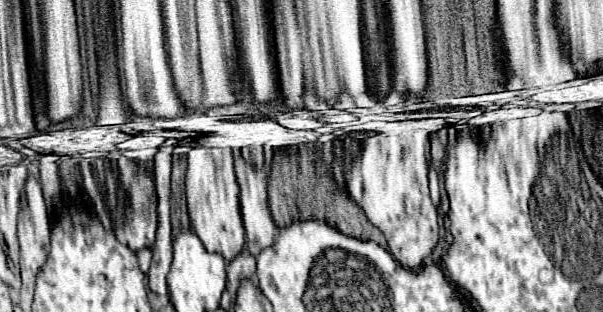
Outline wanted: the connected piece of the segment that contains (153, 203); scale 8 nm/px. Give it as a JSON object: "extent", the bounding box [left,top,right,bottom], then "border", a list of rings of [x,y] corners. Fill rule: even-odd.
{"extent":[79,150,157,250],"border":[[[113,150],[103,158],[83,158],[79,166],[85,190],[93,194],[93,206],[105,230],[115,234],[117,240],[127,244],[131,250],[151,248],[157,230],[157,196],[153,190],[153,176],[143,174],[139,166],[119,150]],[[131,200],[133,206],[129,206]]]}

